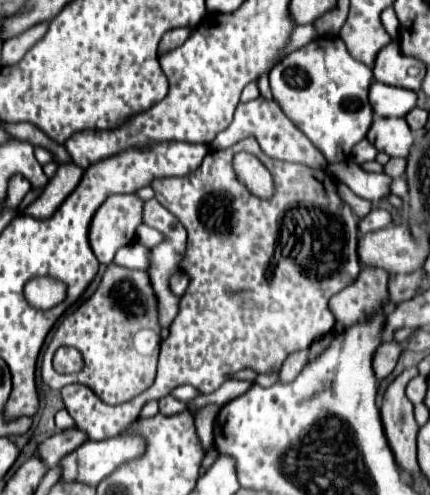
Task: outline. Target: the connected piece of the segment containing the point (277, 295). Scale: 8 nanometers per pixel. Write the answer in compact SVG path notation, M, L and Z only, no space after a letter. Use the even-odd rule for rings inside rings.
M246 137L228 149L210 151L198 171L190 177L154 179L152 189L156 191L156 199L168 207L188 231L184 269L192 283L182 295L180 313L170 327L168 339L162 341L158 373L152 387L122 405L104 405L88 387L80 387L78 383L62 389L66 411L76 421L76 427L92 441L126 431L128 425L138 419L146 401L162 399L178 385L192 385L202 395L210 395L240 369L250 367L258 373L266 373L280 367L286 355L310 347L314 339L322 339L332 331L336 321L328 309L328 299L352 285L362 271L358 259L358 217L338 195L336 181L326 173L320 173L320 169L302 163L278 163L268 159L262 155L254 137ZM240 151L256 155L272 173L276 191L270 199L258 199L238 181L232 159Z

